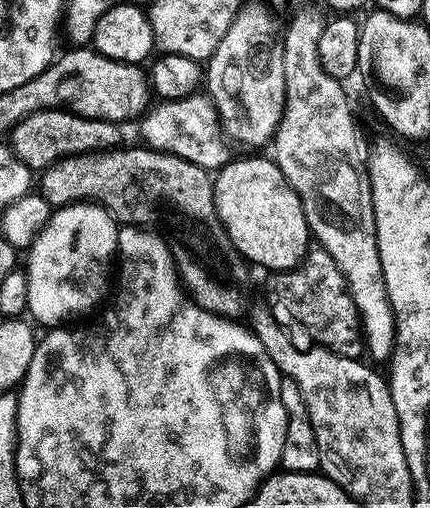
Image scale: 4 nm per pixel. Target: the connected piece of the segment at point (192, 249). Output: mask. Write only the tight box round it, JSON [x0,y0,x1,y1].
[37,147,248,319]

